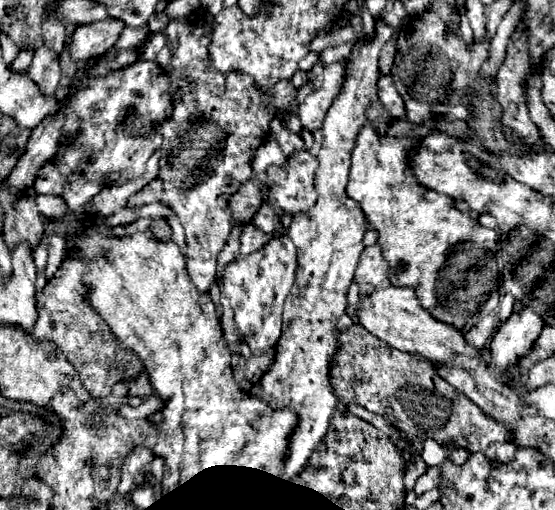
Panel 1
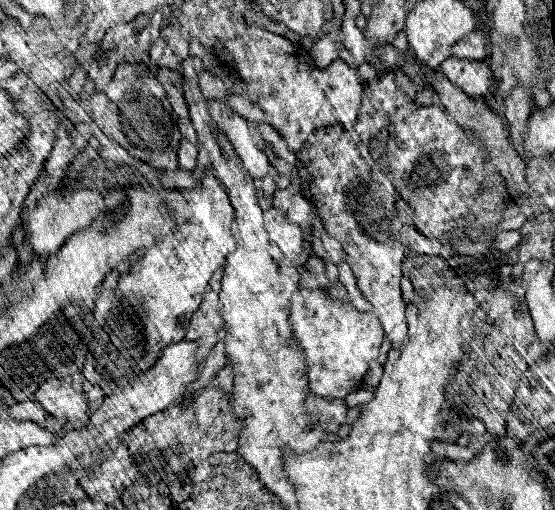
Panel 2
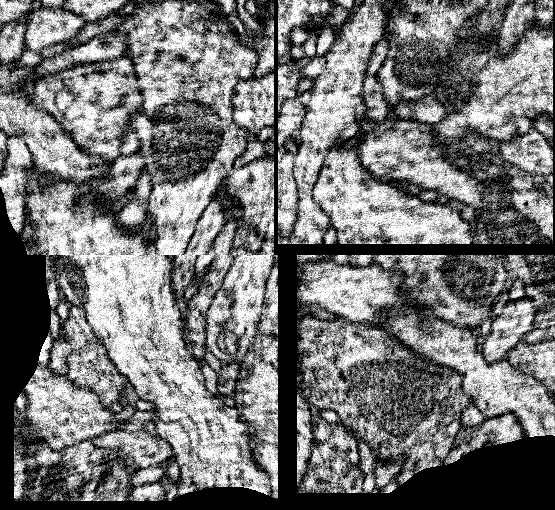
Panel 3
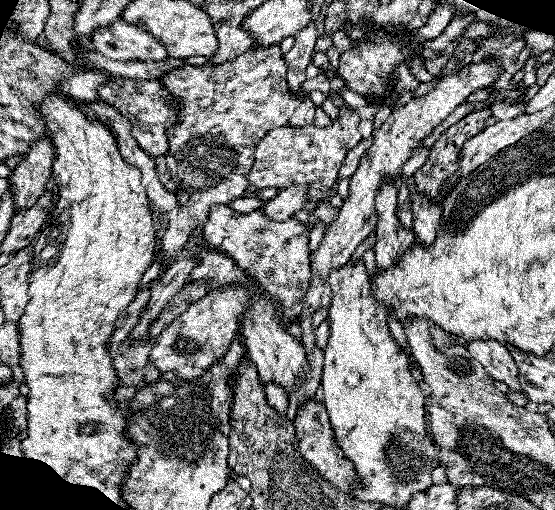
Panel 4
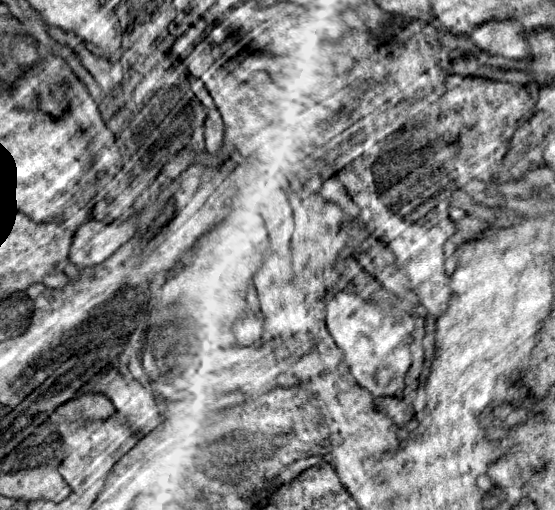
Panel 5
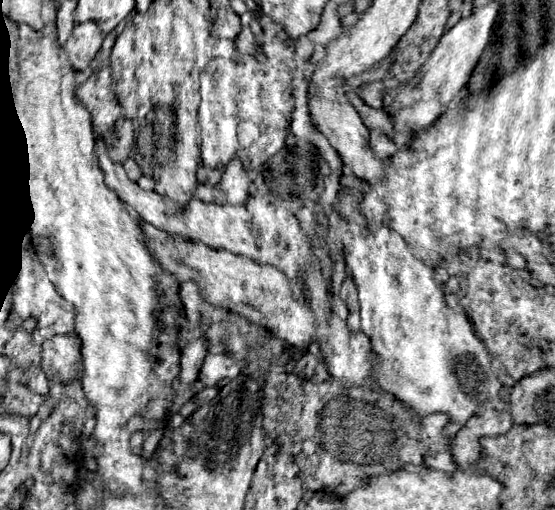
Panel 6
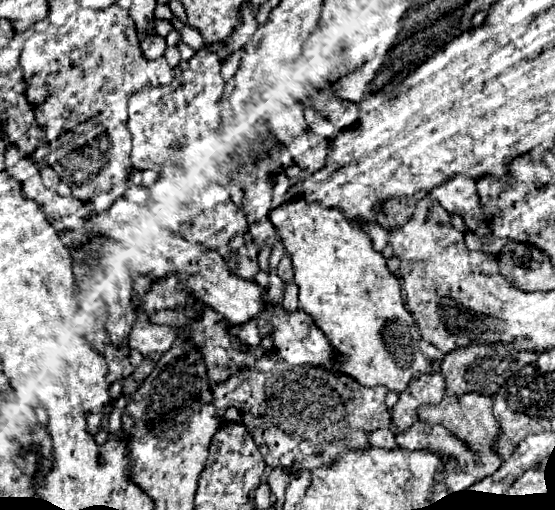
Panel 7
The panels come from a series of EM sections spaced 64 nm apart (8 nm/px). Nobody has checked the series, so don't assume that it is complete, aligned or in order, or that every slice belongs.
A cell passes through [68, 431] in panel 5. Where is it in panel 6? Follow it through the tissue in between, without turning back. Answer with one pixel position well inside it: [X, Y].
[525, 460]

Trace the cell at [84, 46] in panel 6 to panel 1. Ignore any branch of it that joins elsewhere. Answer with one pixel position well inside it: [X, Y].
[90, 40]

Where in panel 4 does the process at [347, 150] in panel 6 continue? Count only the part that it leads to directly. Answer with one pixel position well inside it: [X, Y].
[390, 240]

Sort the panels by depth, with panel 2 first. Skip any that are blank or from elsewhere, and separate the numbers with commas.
2, 1, 5, 3, 4, 7, 6

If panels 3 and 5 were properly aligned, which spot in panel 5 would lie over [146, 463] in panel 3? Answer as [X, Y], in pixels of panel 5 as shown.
[518, 483]

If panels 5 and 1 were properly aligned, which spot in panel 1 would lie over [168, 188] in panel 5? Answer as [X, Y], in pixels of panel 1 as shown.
[466, 144]

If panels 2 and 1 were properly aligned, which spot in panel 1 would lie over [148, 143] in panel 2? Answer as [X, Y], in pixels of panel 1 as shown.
[429, 97]

